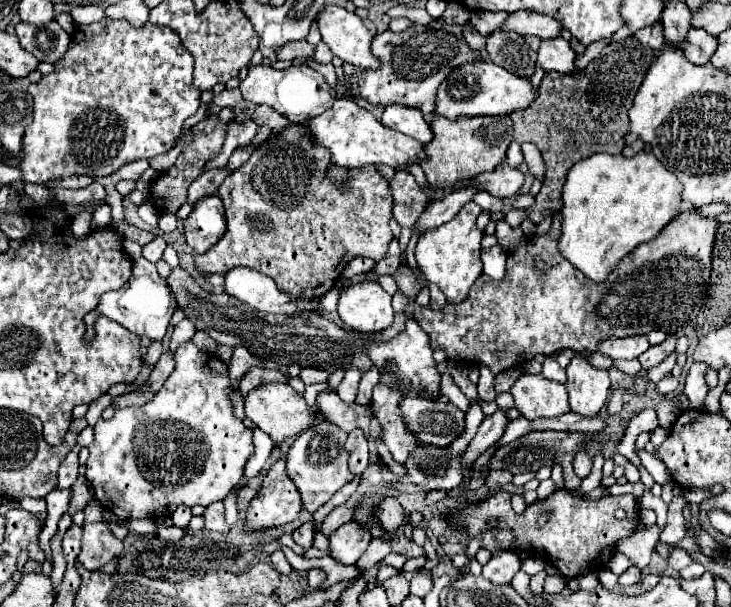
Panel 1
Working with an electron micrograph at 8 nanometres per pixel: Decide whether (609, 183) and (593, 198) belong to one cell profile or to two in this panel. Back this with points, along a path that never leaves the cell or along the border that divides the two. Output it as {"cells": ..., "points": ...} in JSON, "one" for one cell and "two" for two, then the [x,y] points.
{"cells":"one","points":[[602,192]]}

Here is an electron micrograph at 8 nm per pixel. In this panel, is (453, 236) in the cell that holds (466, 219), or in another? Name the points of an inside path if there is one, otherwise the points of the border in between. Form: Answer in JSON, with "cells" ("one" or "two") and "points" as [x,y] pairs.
{"cells":"one","points":[[457,232]]}

